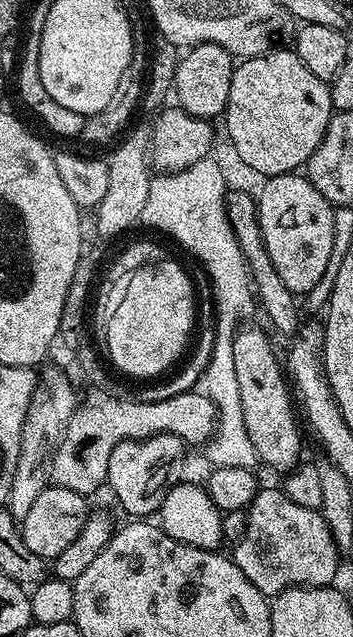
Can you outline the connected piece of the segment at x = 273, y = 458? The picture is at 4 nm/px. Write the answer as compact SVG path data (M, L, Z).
M241 326L232 344L234 373L238 376L238 397L242 397L242 418L246 421L246 437L250 437L261 464L265 463L279 473L287 473L301 462L302 456L300 427L296 424L297 408L281 358L279 361L267 333L260 327Z

